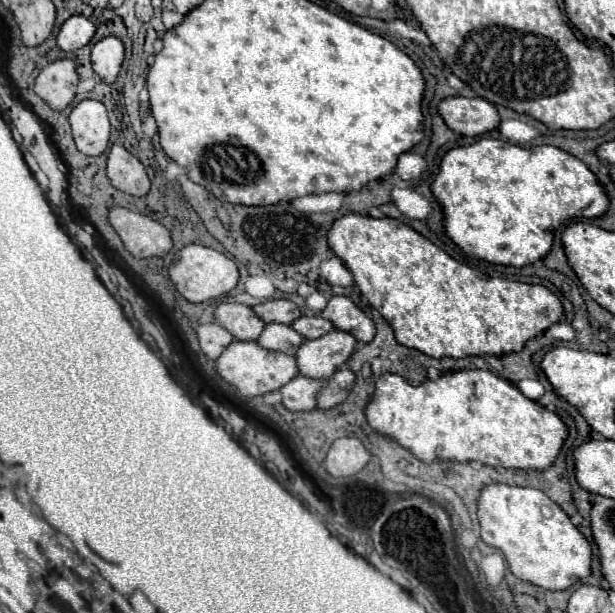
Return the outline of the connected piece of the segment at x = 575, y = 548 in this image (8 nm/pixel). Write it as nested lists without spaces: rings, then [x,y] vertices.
[[[497,483],[487,485],[479,497],[479,523],[481,523],[483,541],[487,545],[501,549],[511,567],[511,573],[527,583],[533,583],[541,589],[561,591],[561,589],[573,587],[575,583],[591,575],[591,559],[593,559],[591,543],[571,523],[569,515],[539,489],[509,487],[509,485],[497,485]]]

